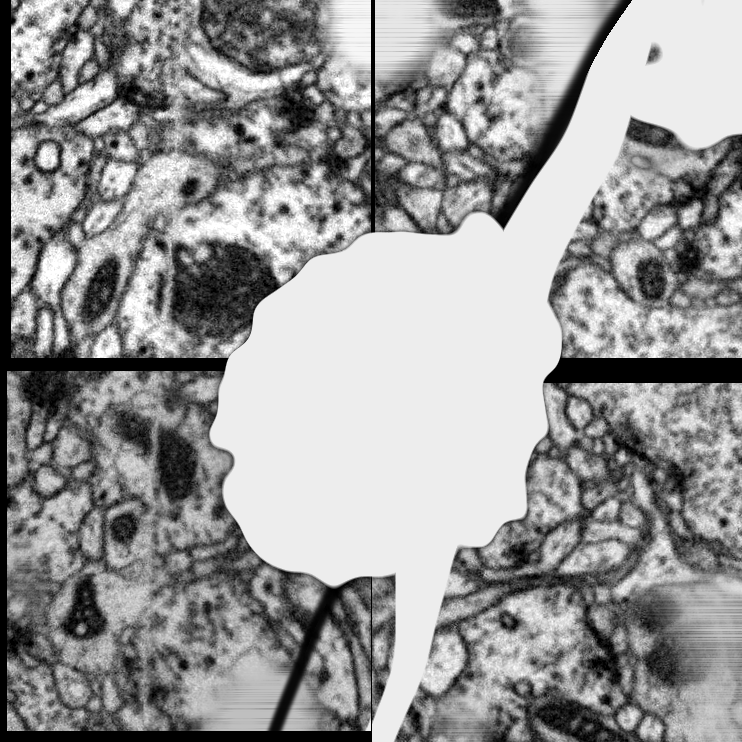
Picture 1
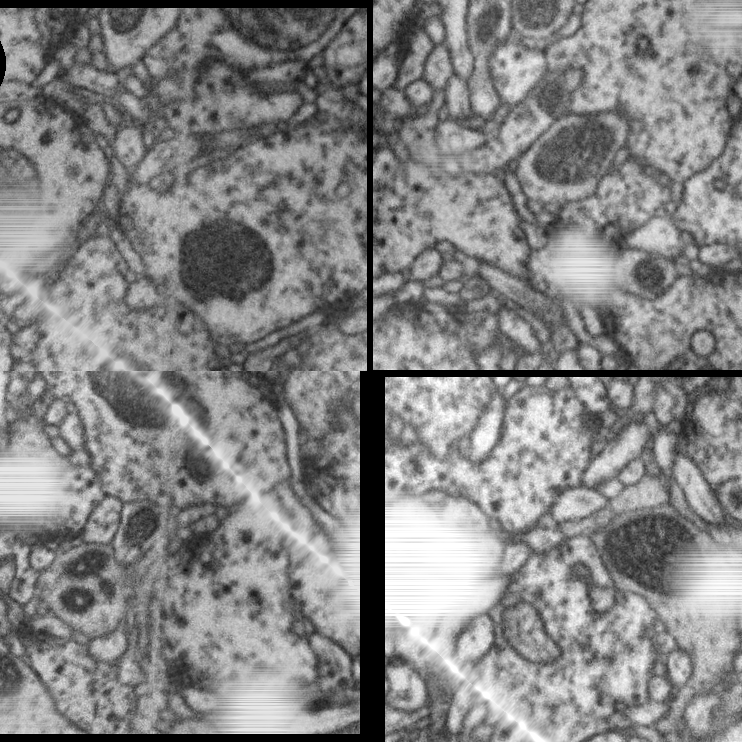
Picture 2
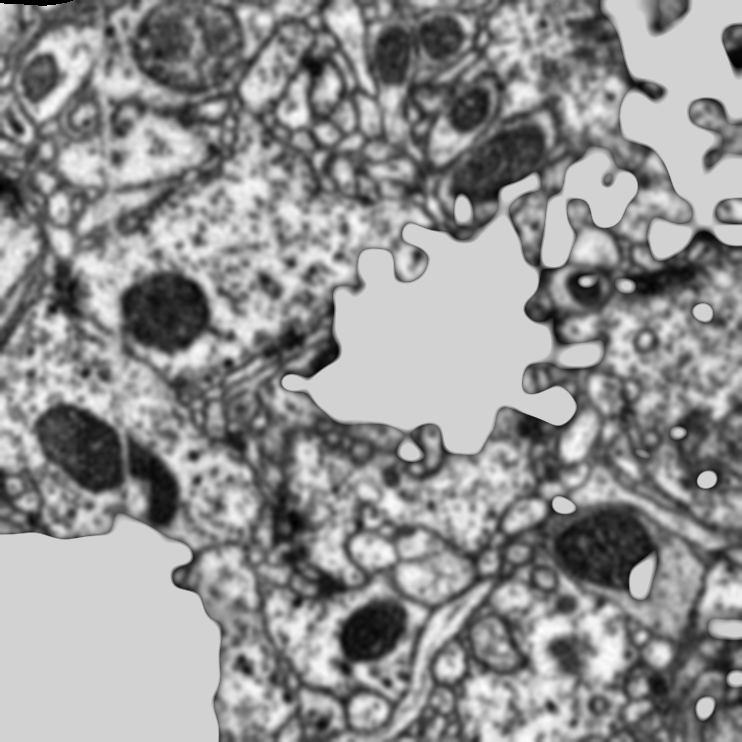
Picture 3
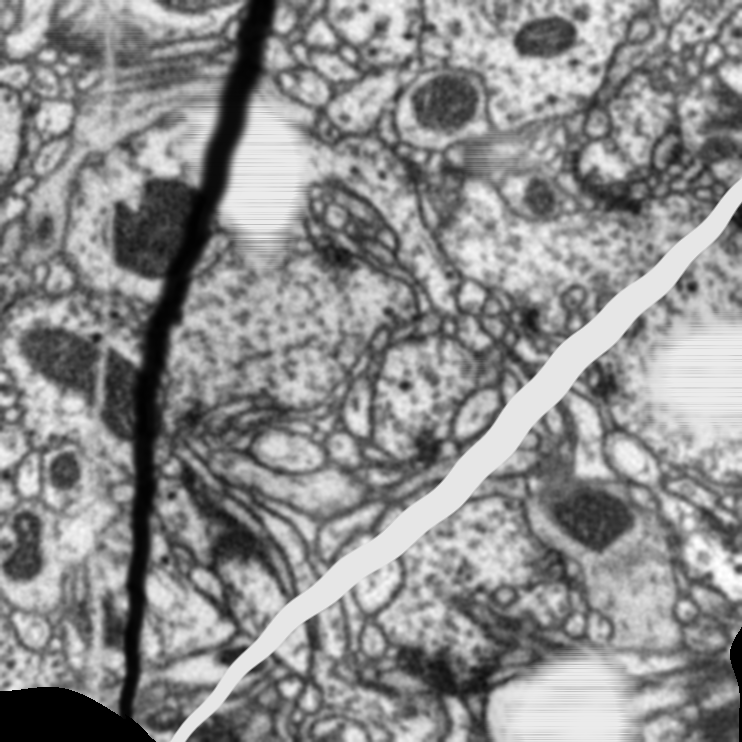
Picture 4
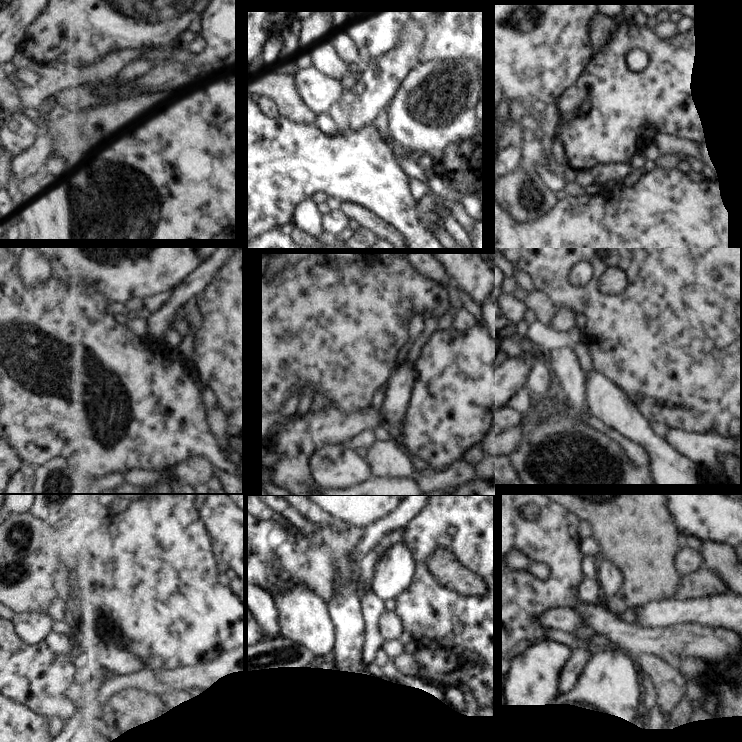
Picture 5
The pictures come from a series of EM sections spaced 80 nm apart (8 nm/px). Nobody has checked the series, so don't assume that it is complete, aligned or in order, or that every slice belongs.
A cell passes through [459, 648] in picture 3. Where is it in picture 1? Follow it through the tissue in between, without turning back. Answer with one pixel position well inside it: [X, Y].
[445, 661]

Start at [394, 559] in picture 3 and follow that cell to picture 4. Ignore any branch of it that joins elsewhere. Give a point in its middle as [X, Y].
[288, 452]

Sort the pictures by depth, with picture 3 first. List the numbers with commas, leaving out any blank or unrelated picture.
3, 2, 5, 4, 1

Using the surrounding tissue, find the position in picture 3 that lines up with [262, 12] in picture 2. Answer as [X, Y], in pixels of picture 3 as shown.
[172, 59]

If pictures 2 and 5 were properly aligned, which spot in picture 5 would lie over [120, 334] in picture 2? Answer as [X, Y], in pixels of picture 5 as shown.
[25, 302]

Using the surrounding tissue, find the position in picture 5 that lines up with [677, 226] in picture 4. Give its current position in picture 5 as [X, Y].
[660, 207]

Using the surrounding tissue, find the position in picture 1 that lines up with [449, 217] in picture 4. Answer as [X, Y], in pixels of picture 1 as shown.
[567, 307]

